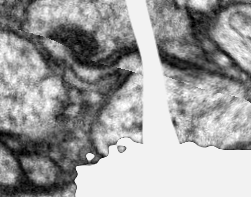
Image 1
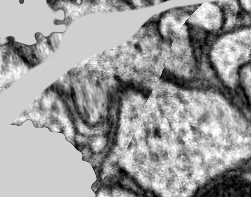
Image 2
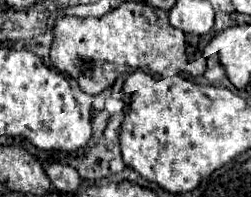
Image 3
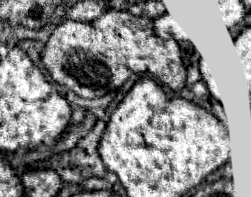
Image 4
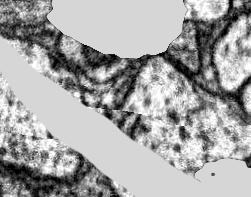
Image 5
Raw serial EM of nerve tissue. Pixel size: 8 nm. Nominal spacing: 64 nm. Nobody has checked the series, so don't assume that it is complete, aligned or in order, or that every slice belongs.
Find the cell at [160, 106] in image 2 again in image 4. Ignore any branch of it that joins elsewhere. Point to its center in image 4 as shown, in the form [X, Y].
[157, 147]

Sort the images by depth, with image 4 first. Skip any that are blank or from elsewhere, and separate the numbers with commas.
4, 1, 5, 3, 2

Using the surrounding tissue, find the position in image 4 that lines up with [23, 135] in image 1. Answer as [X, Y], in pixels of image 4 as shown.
[30, 154]

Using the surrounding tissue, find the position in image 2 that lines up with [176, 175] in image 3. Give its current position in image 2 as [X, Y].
[172, 186]

